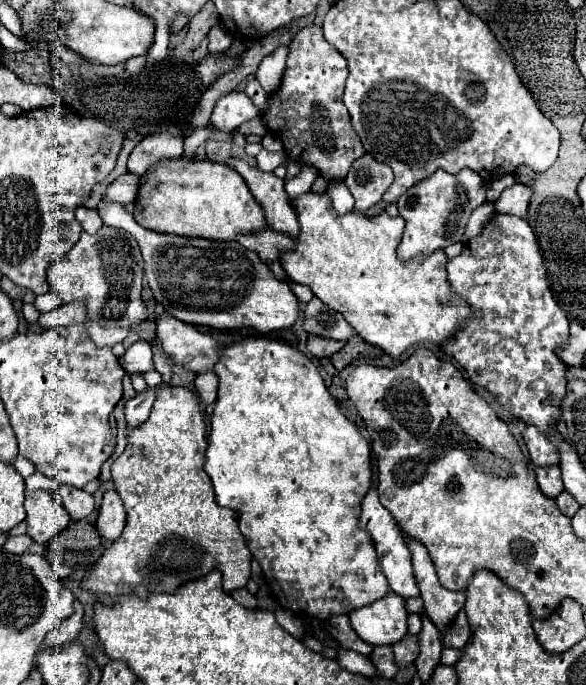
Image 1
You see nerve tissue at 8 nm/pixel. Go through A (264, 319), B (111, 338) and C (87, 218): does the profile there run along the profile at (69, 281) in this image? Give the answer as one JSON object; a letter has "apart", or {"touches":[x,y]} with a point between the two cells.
{"A":{"touches":[136,242]},"B":{"touches":[107,326]},"C":{"touches":[95,232]}}

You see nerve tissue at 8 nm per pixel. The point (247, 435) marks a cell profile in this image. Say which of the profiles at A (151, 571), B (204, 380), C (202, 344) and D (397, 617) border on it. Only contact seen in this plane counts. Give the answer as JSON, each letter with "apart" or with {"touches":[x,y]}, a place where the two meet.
{"A":{"touches":[216,499]},"B":{"touches":[218,383]},"C":{"touches":[219,357]},"D":{"touches":[368,603]}}

